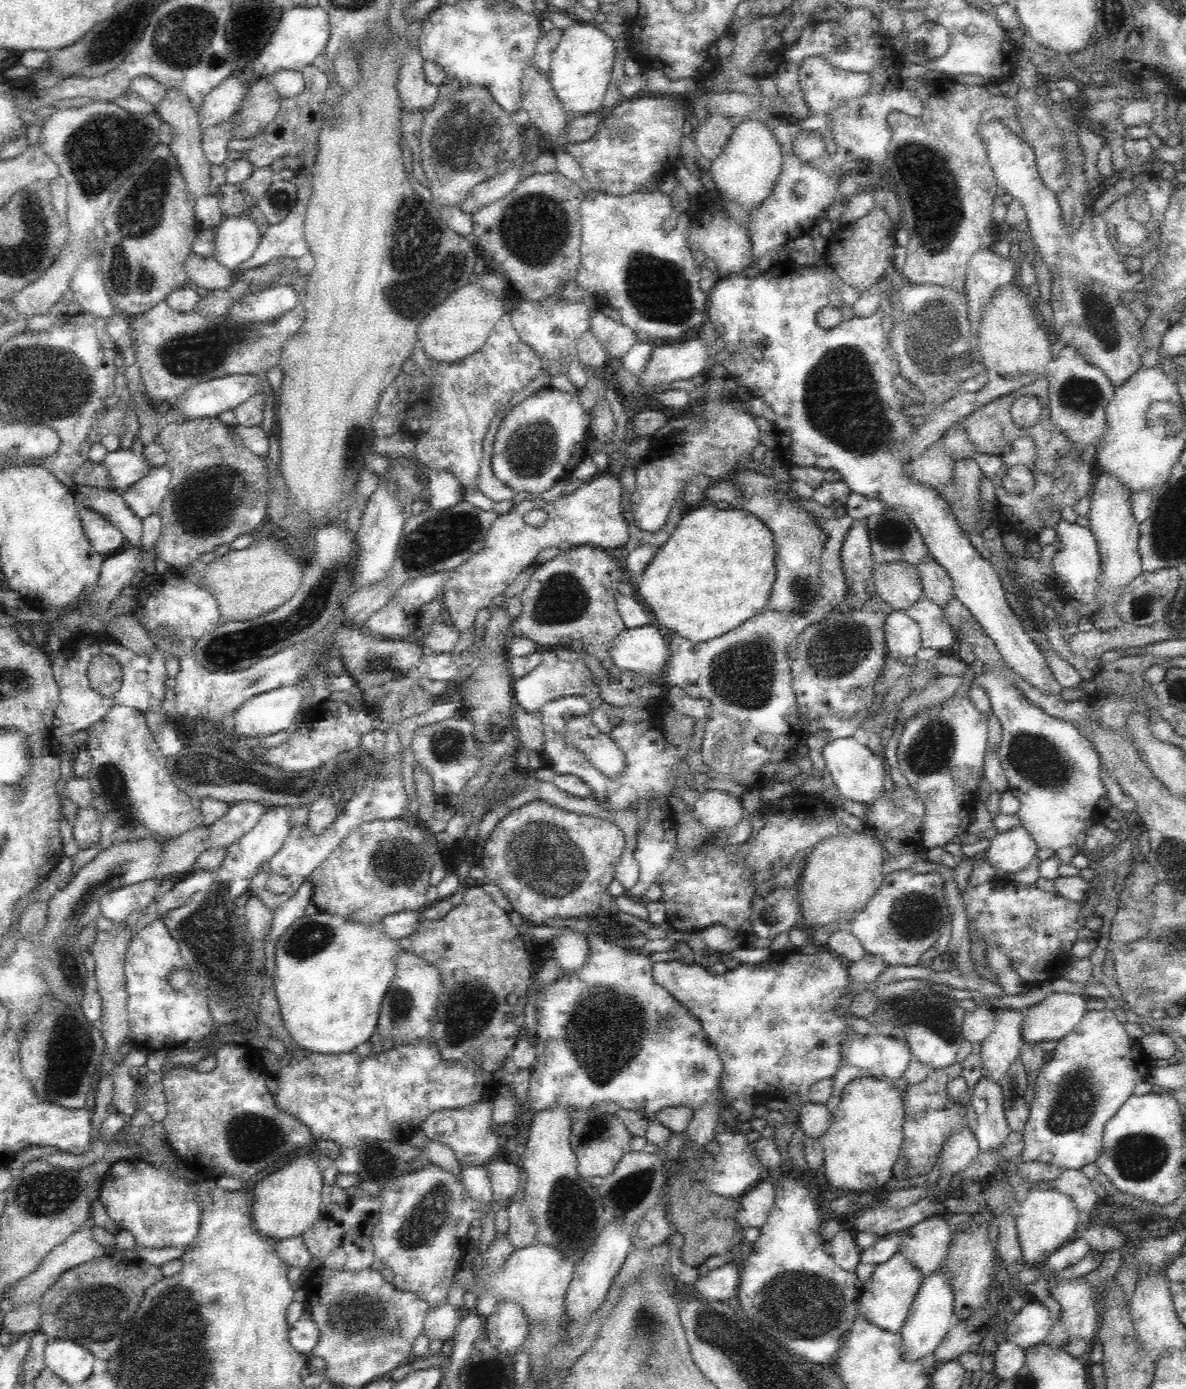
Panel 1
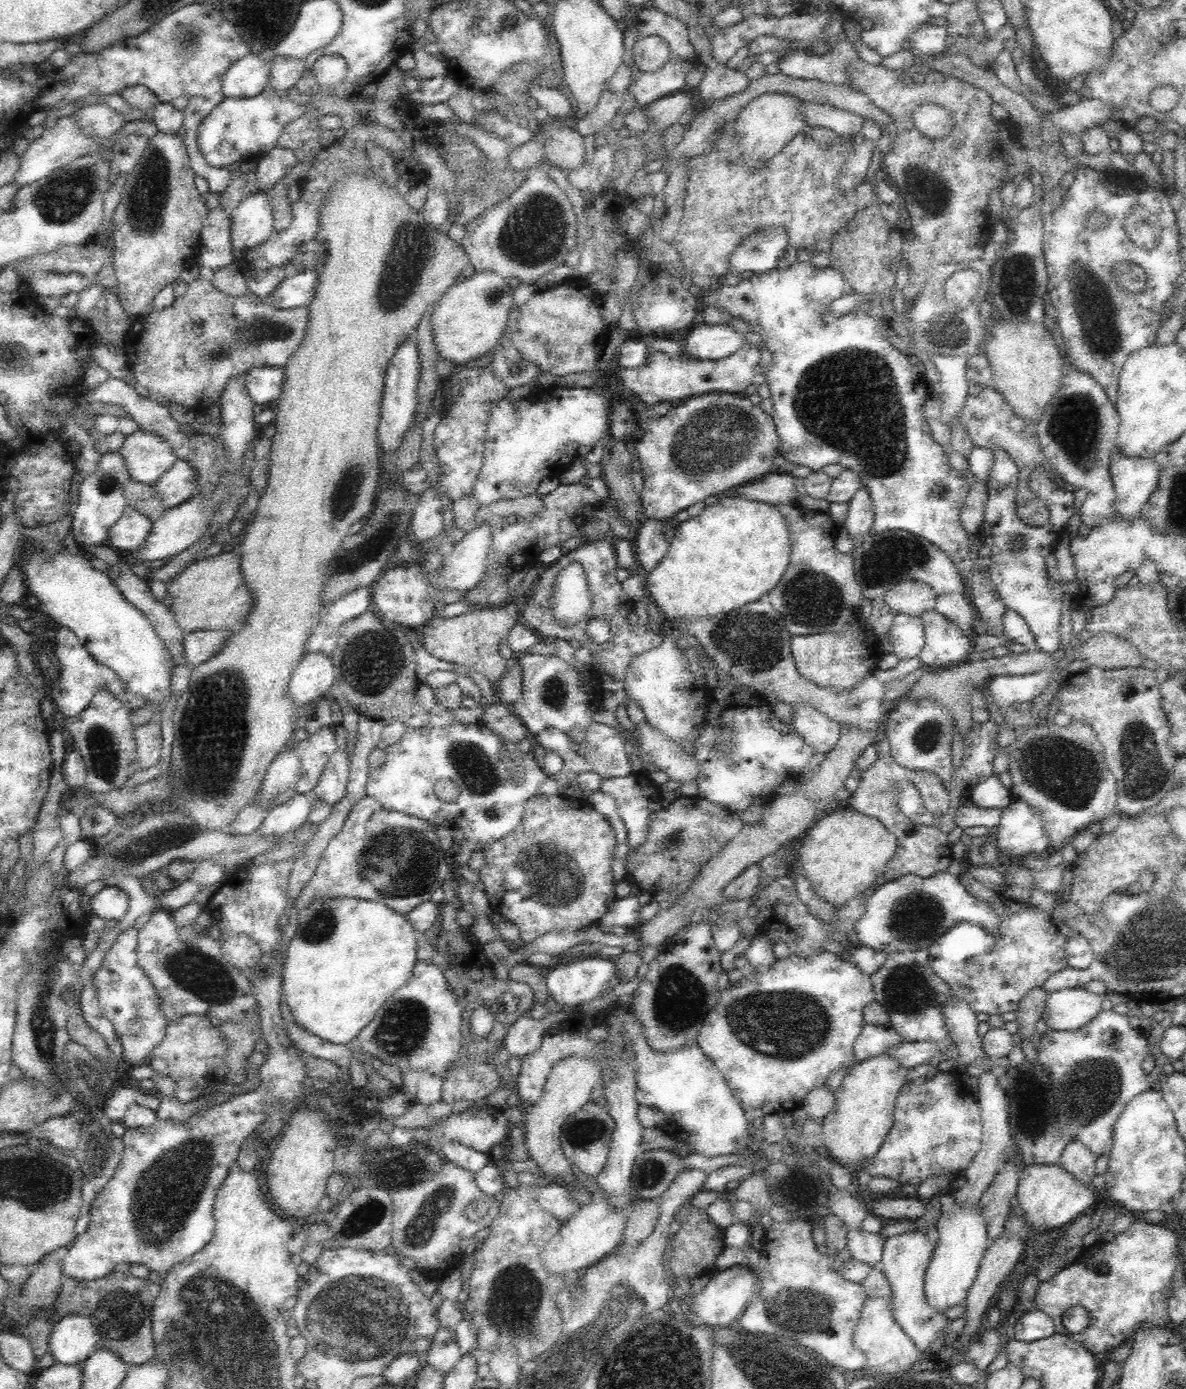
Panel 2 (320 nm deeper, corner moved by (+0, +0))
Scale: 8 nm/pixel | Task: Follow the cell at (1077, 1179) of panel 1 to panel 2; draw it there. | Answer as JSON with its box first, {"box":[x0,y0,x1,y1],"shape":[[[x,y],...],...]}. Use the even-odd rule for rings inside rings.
{"box":[1057,1141,1097,1186],"shape":[[[1070,1141],[1064,1148],[1057,1165],[1076,1177],[1080,1183],[1091,1186],[1092,1180],[1097,1175],[1095,1162],[1097,1156],[1078,1141]]]}

